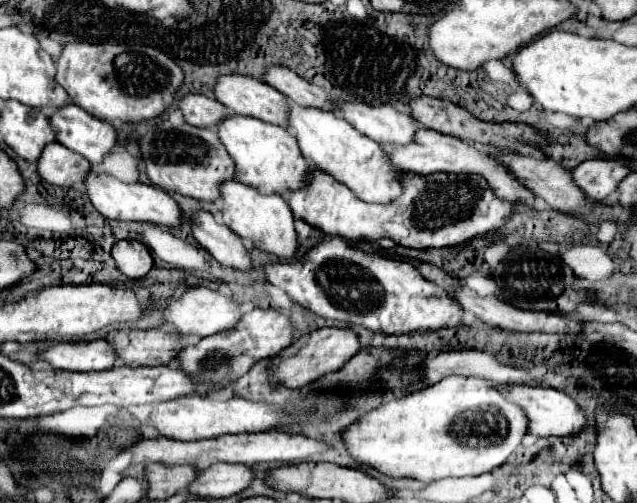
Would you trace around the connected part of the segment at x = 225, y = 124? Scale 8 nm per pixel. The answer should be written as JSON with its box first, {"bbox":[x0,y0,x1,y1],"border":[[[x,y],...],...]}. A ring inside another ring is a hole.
{"bbox":[218,115,312,195],"border":[[[230,115],[218,125],[218,137],[236,161],[236,181],[258,189],[264,195],[290,193],[304,189],[312,165],[302,155],[296,137],[288,129],[264,123],[254,117]]]}

